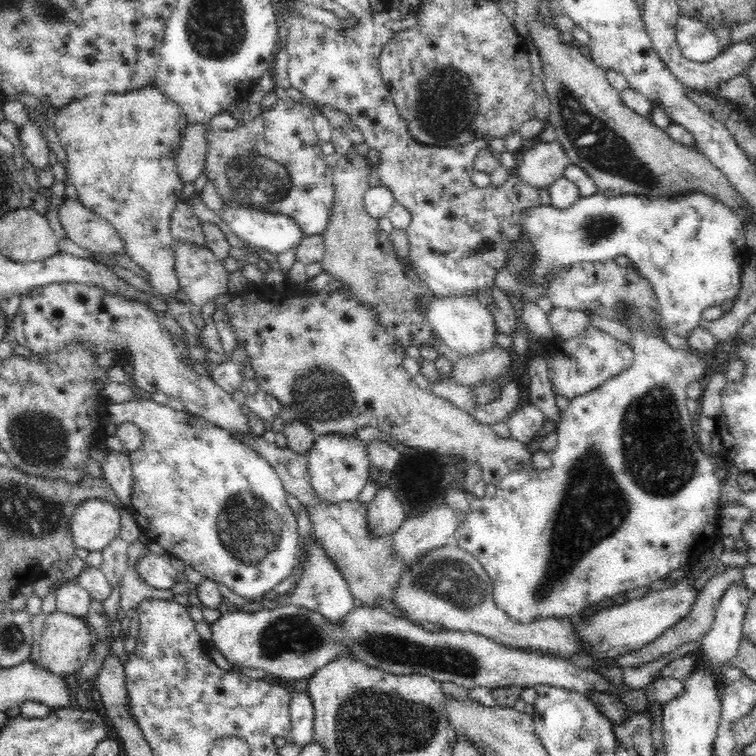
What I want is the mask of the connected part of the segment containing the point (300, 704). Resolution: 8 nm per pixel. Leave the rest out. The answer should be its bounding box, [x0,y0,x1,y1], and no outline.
[289,691,315,748]

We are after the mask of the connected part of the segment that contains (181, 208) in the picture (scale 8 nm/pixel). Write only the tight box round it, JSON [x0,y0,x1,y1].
[170,200,206,247]

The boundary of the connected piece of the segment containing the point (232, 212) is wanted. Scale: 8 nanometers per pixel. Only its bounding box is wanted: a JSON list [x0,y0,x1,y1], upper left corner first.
[218,202,305,255]

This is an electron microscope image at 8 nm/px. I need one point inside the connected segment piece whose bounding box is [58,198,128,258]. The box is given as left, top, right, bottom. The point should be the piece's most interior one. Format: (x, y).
(88, 230)

